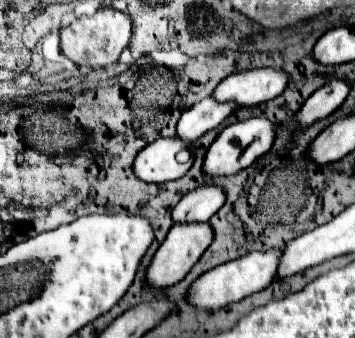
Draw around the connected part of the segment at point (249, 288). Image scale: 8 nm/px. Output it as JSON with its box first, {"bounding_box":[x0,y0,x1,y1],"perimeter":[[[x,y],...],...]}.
{"bounding_box":[187,248,281,312],"perimeter":[[[275,248],[271,252],[251,252],[247,256],[241,256],[239,260],[231,260],[227,264],[221,264],[205,274],[201,274],[187,290],[187,302],[195,306],[197,310],[215,312],[221,310],[233,302],[239,302],[263,288],[267,288],[275,280],[275,272],[279,266],[281,248]]]}

